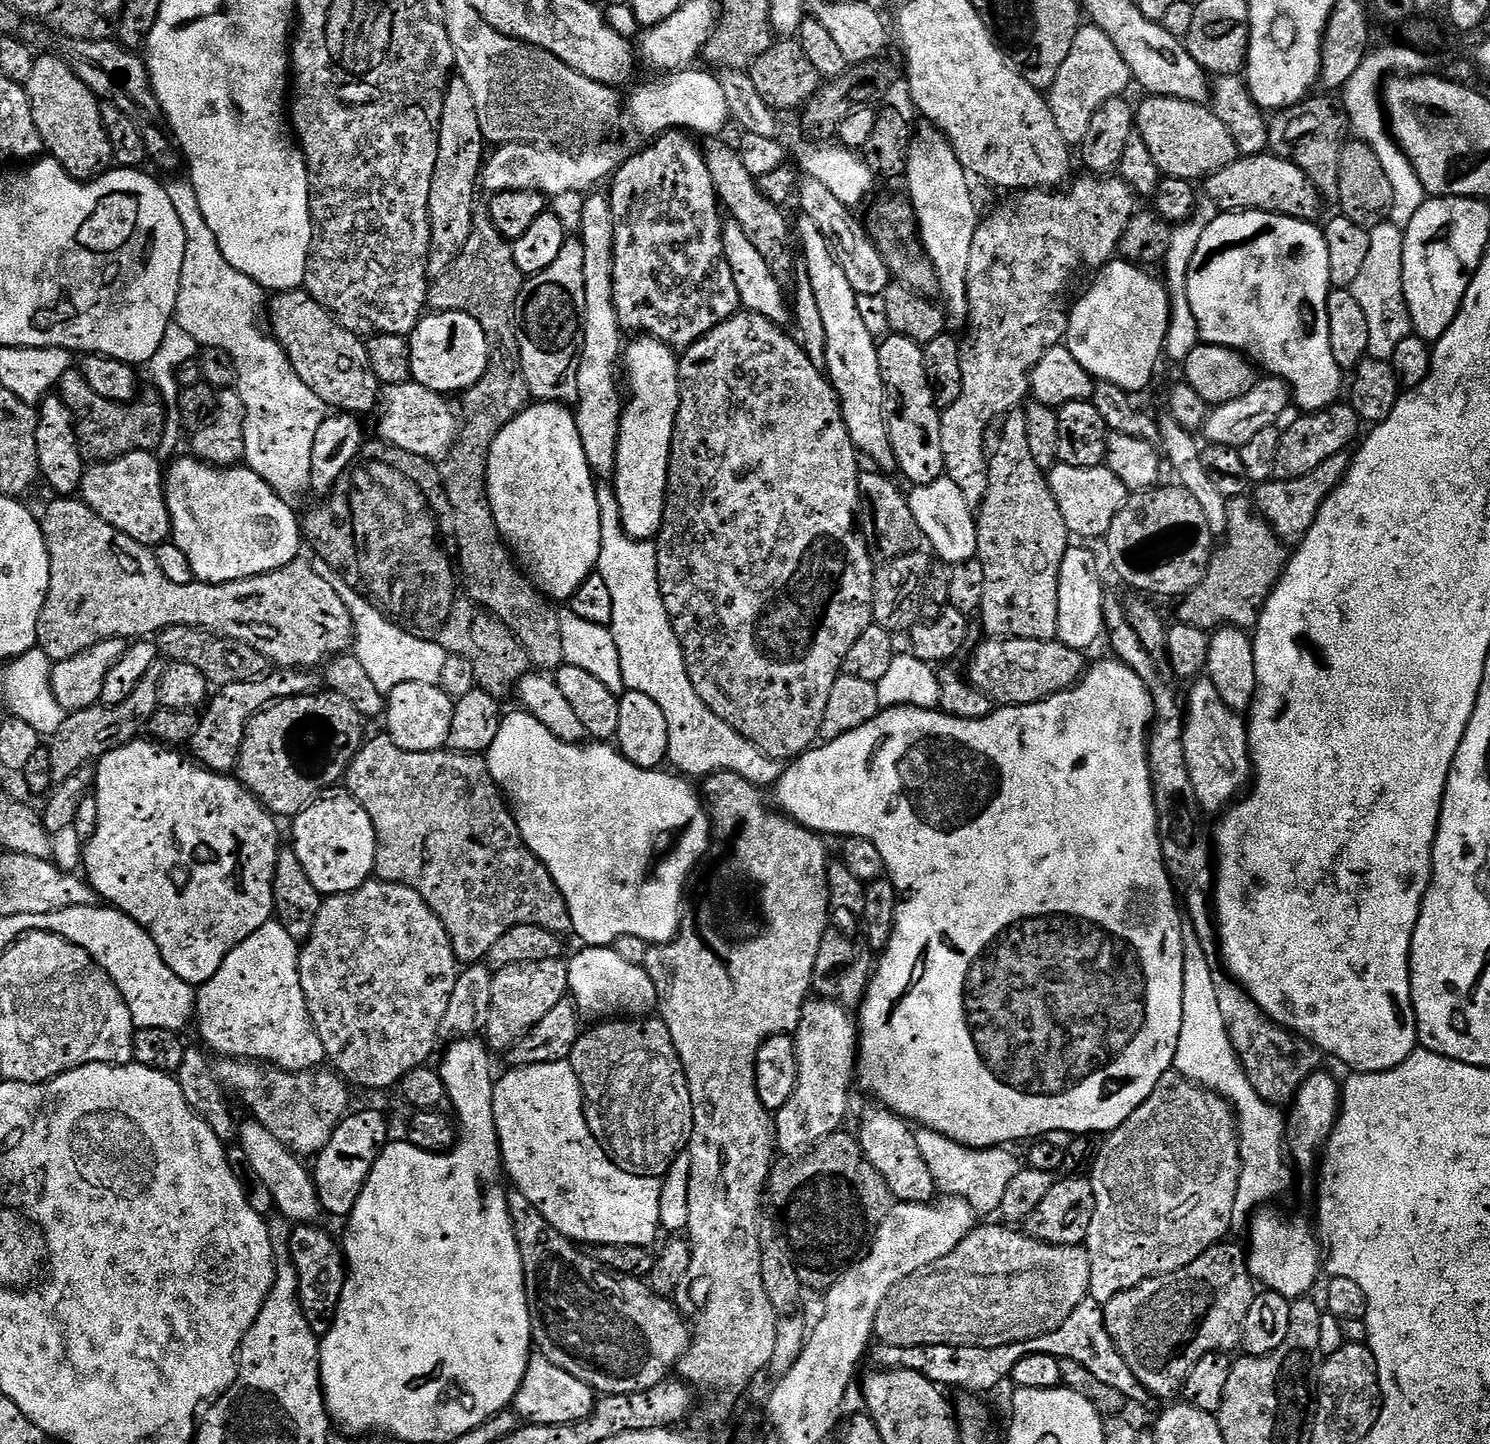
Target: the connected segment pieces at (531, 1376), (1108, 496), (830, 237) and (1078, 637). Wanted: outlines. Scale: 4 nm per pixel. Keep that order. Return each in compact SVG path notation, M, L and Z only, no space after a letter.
M533 1354L528 1358L522 1386L518 1386L514 1411L521 1421L532 1426L573 1424L586 1419L596 1411L597 1399L597 1393L592 1391L585 1380L574 1378L574 1374L566 1374L562 1366L554 1366L554 1362L550 1362L545 1356Z
M1059 462L1047 469L1048 485L1054 494L1054 502L1058 502L1058 510L1062 510L1062 518L1066 522L1069 533L1073 537L1081 536L1081 541L1092 542L1107 537L1110 522L1122 510L1129 498L1128 487L1107 466L1083 468L1082 466L1066 466Z
M824 192L822 198L824 200L818 201L814 209L818 230L822 230L826 242L832 247L838 266L846 270L846 278L850 281L850 286L854 286L857 296L883 296L886 286L890 283L890 273L865 225L863 228L852 213L855 211L849 205L838 202L834 194Z
M1069 547L1062 558L1062 570L1058 574L1058 630L1056 639L1066 646L1088 650L1096 639L1105 635L1104 598L1106 589L1100 581L1100 568L1096 565L1096 556L1091 547Z

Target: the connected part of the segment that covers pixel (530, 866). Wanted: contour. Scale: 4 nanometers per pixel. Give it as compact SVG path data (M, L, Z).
M380 734L373 740L372 737L365 739L361 744L360 751L353 758L352 765L349 766L346 773L347 784L347 795L355 798L362 806L362 810L366 810L366 814L370 814L370 822L374 826L376 835L375 875L391 884L404 884L408 888L413 888L418 894L422 894L426 906L430 906L430 910L434 910L434 914L440 919L442 926L446 926L446 934L450 938L454 954L461 965L481 963L487 957L490 946L494 946L494 942L498 942L498 938L502 938L502 934L506 934L506 930L514 930L514 926L523 924L542 926L542 930L550 930L558 937L563 937L564 932L566 934L572 932L572 919L570 910L566 906L566 898L562 898L554 878L550 878L550 870L546 870L546 866L532 853L530 846L526 846L516 825L516 820L512 817L508 801L505 800L503 792L494 782L488 769L488 761L483 755L451 750L411 752L402 750L402 746L395 744L386 734Z

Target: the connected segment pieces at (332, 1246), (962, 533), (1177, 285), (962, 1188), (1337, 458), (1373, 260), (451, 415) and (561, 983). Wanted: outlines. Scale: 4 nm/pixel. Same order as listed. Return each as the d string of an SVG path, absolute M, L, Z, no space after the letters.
M319 1223L296 1224L288 1238L288 1255L292 1265L296 1267L300 1305L304 1311L306 1322L310 1322L310 1330L314 1330L317 1338L323 1338L334 1326L334 1318L338 1314L338 1306L344 1289L346 1261L341 1241L336 1240Z
M941 478L929 484L917 484L911 491L907 493L908 505L914 514L914 522L918 522L922 530L927 547L933 553L936 551L948 566L977 559L976 516L966 498L962 498L962 490L958 490L952 480Z
M1201 199L1197 203L1196 212L1191 220L1173 227L1170 250L1166 254L1164 261L1162 261L1165 276L1163 276L1163 279L1166 281L1168 303L1170 305L1170 319L1166 330L1166 338L1164 339L1163 355L1167 359L1169 356L1170 359L1176 360L1176 362L1183 362L1190 354L1190 350L1194 350L1202 343L1200 331L1198 330L1198 318L1194 318L1194 310L1190 310L1188 275L1190 274L1190 262L1194 258L1194 250L1198 250L1198 242L1202 242L1202 234L1206 230L1206 226L1210 226L1210 222L1217 214L1218 209L1211 200Z
M929 1128L917 1129L915 1133L920 1154L932 1173L937 1189L943 1195L967 1201L978 1216L995 1215L999 1211L1011 1179L1022 1167L1021 1161L1018 1162L1011 1149L1002 1146L982 1149L966 1147Z
M1351 451L1339 452L1334 454L1334 458L1326 458L1326 462L1318 466L1318 470L1310 470L1308 476L1289 480L1273 478L1255 489L1256 511L1276 531L1278 538L1285 546L1301 544L1306 534L1310 534L1310 526L1314 526L1314 518L1318 518L1318 510L1326 502L1326 498L1330 498L1333 490L1346 478L1352 458Z
M1385 222L1370 230L1370 251L1358 278L1354 278L1350 291L1358 298L1358 306L1366 313L1370 329L1368 356L1374 360L1391 361L1394 349L1402 338L1413 335L1412 319L1406 306L1406 294L1402 290L1402 250L1404 229Z
M409 382L389 384L383 389L382 403L378 408L380 416L379 439L394 448L408 450L429 458L443 458L448 455L460 434L461 417L452 409L447 395L430 390L424 384Z
M563 959L506 966L493 975L492 981L494 998L483 1035L489 1049L496 1054L507 1053L534 1025L542 1022L542 1018L546 1018L546 1014L550 1014L558 1002L569 995L568 966Z

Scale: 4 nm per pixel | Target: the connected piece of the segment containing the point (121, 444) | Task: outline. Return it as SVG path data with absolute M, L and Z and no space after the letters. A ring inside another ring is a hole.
M79 370L64 374L58 385L58 394L70 406L72 419L76 422L76 437L80 451L89 461L113 460L131 452L152 452L161 447L163 438L165 407L159 399L137 399L131 404L119 404L94 394L82 378Z

